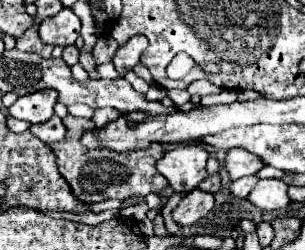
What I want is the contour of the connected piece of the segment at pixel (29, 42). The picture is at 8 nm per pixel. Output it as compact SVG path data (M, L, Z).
M30 27L26 29L26 33L22 37L16 39L16 49L18 51L30 51L30 53L38 53L40 57L48 59L52 57L52 45L44 45L36 33L36 27Z

